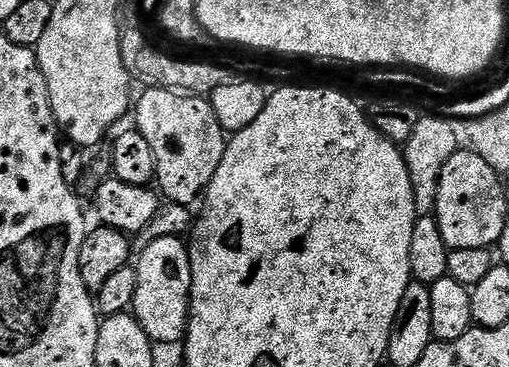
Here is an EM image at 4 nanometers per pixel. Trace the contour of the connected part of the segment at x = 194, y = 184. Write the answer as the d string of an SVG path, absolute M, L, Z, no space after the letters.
M146 87L143 92L133 104L132 119L134 115L135 121L138 122L135 123L137 131L144 137L144 141L148 141L148 145L152 145L152 153L156 157L157 190L165 198L167 195L172 202L179 203L182 207L188 206L189 203L197 204L220 166L220 157L224 157L228 142L227 132L223 131L220 121L216 121L216 113L209 98L168 87Z

